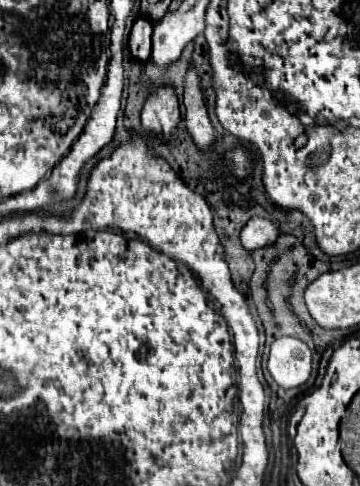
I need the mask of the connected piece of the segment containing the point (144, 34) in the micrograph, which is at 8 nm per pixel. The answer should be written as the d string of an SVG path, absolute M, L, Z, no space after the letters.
M137 18L133 24L133 30L129 34L129 52L131 58L137 58L141 64L145 64L151 56L151 32L153 26L147 18Z

